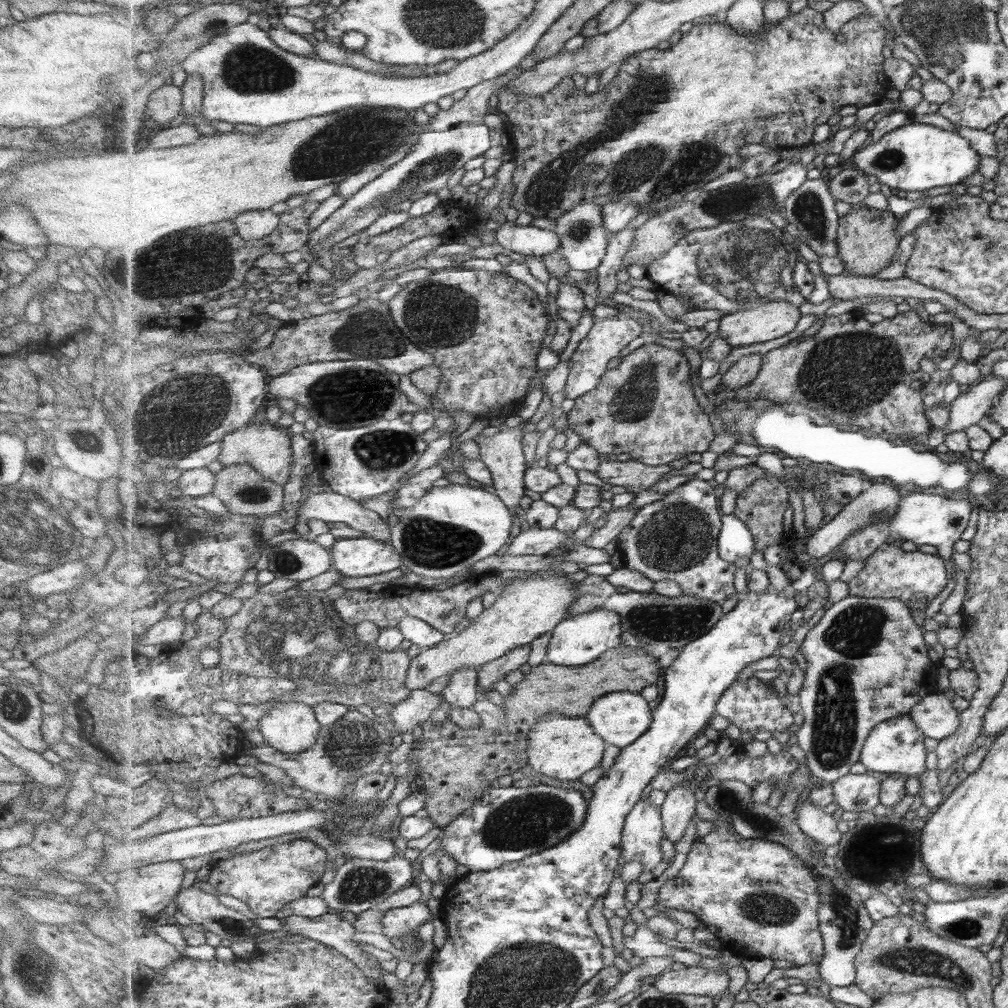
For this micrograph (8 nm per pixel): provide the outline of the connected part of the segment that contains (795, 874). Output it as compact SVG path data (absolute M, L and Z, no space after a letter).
M716 820L710 832L697 839L687 854L683 868L660 888L657 902L666 908L694 912L703 923L716 926L718 940L729 950L747 950L749 956L787 960L795 965L819 962L826 953L820 931L819 883L809 866L792 850L764 839L747 839L739 835L730 822Z

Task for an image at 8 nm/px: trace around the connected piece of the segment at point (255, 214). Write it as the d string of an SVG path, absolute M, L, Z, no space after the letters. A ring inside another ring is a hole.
M251 211L233 219L237 226L237 234L245 240L261 239L269 236L279 228L281 215L265 211Z

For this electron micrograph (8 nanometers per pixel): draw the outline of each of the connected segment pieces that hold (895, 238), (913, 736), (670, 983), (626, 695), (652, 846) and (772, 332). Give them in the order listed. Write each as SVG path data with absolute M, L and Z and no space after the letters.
M860 206L852 208L845 216L841 217L838 230L837 244L838 256L845 263L849 275L873 277L883 268L887 268L894 260L899 249L900 236L897 233L899 218L894 208L877 210Z
M909 714L895 716L885 722L880 722L871 731L862 748L860 762L875 772L890 774L919 776L927 770L927 748L925 748L926 734L919 728L915 719Z
M700 966L669 969L653 983L663 994L693 994L719 998L729 988L729 976L723 970Z
M631 691L613 692L599 698L594 706L591 706L589 718L591 726L608 742L620 749L634 744L638 738L650 729L650 724L654 721L654 715L651 713L650 702L647 702L641 694L635 694Z
M648 798L637 803L627 815L622 834L622 848L625 863L642 862L647 873L661 860L661 839L664 838L664 820L662 810Z
M777 300L758 306L753 310L741 310L735 314L723 315L718 320L718 333L719 337L724 338L732 347L759 344L765 340L769 342L773 338L793 332L797 328L797 322L801 320L801 315L799 306L793 306L786 300Z

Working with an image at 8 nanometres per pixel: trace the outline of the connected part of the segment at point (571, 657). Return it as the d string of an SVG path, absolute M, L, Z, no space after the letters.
M595 610L563 620L553 631L547 656L549 663L561 666L583 666L600 659L608 650L623 646L623 619L615 611Z

